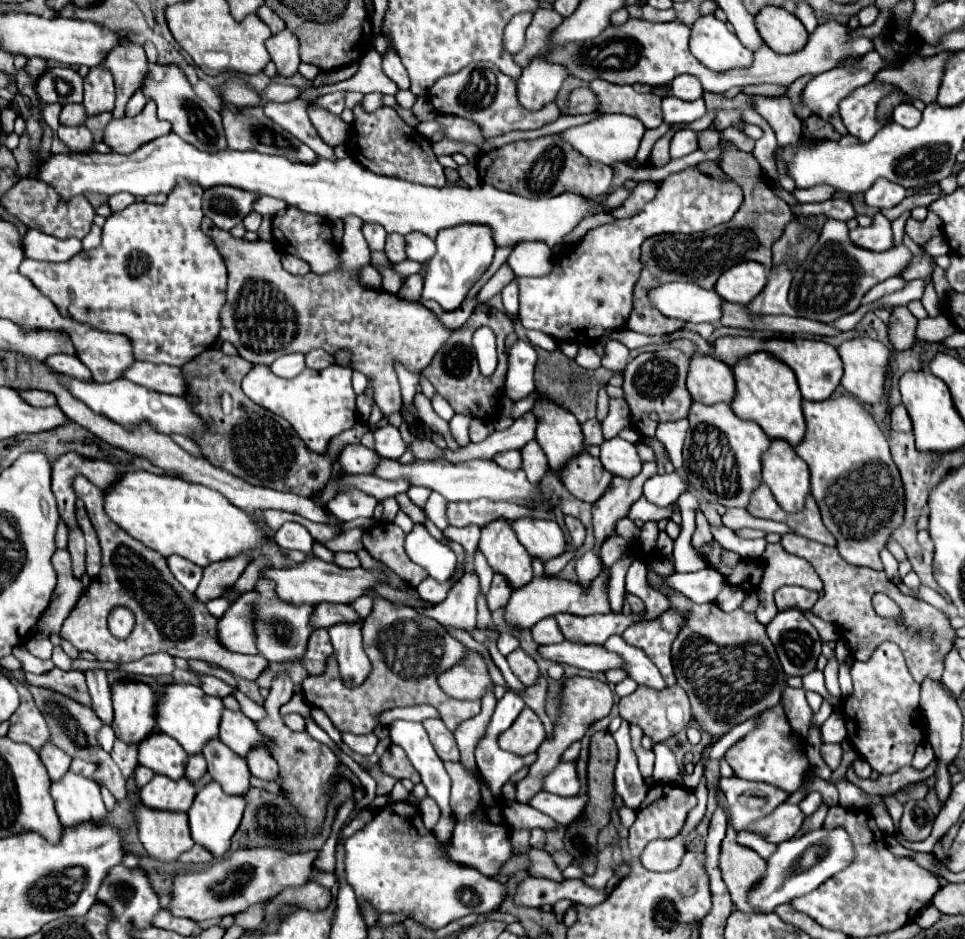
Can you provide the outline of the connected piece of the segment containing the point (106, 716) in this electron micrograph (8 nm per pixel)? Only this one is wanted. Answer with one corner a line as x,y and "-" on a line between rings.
87,670
87,686
91,694
91,710
99,716
103,724
113,722
113,706
111,706
111,690
107,684
107,674
103,670

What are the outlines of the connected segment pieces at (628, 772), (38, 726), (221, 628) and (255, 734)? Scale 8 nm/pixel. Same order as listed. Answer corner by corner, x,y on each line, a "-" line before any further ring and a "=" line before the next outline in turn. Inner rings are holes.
623,720
621,728
613,734
619,746
619,762
615,768
615,790
627,808
637,810
647,796
647,786
637,768
637,756
629,740
629,722
=
17,688
17,692
21,696
21,706
9,720
11,728
7,736
15,742
29,744
33,750
41,750
43,744
49,742
49,728
45,724
45,718
41,716
27,688
=
247,592
233,598
225,616
217,622
217,640
237,654
257,654
255,632
253,632
253,606
255,592
=
223,708
221,714
221,724
219,724
219,738
239,756
247,756
247,752
257,746
263,744
267,746
265,738
259,734
257,726
253,720
249,720
243,712
233,712

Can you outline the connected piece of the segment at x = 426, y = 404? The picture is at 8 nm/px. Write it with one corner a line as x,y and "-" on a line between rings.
417,392
414,398
420,420
427,425
432,432
444,436
447,447
451,450
459,450
461,447
453,440
449,430
449,423
439,417
433,410
431,402
421,392

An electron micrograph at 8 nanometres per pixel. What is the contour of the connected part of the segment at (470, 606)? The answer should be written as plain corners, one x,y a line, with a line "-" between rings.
465,574
449,592
443,604
429,610
417,608
417,612
431,616
445,628
455,628
463,632
475,630
475,598
479,594
477,574

